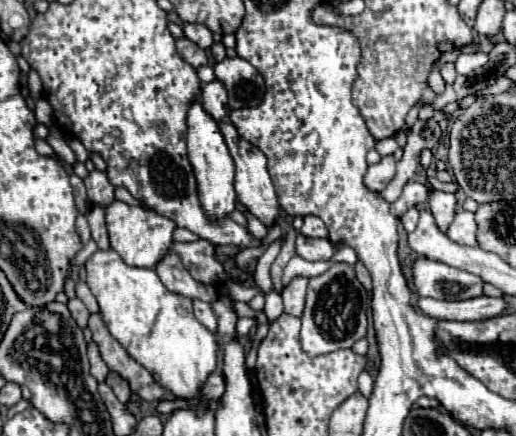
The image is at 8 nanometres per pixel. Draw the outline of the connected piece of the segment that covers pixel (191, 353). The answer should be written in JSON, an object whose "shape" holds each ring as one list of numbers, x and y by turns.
{"shape":[[98,250,92,254,92,258,84,264,86,268,86,284,92,290,94,298,100,306,100,316,110,330,110,334,122,344,122,348,128,352,130,358,134,358,138,364,142,364,154,380,168,388,178,398,194,398,200,392,202,382,208,378,208,374,216,368,218,358,218,344,214,340,214,334,196,320,192,312,192,300,170,292,158,278,156,270,148,268,132,268,124,264,124,260,114,250]]}

